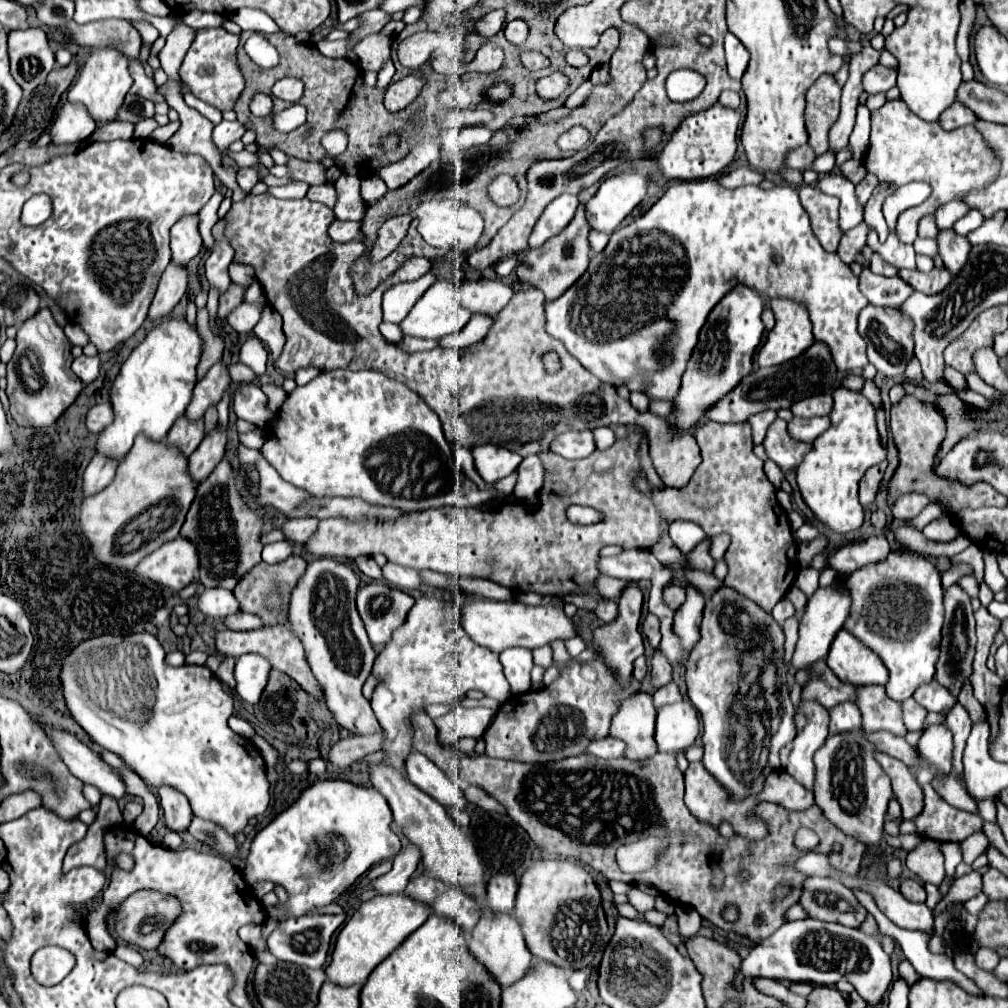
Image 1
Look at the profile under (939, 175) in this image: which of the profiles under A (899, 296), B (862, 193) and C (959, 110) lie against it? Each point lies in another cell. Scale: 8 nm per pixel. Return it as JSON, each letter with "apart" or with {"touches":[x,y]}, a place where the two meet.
{"A":"apart","B":{"touches":[874,176]},"C":{"touches":[953,129]}}

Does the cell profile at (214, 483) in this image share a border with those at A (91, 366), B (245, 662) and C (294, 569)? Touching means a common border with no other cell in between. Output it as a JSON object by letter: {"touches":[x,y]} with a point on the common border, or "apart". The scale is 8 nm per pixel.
{"A":"apart","B":"apart","C":{"touches":[245,574]}}

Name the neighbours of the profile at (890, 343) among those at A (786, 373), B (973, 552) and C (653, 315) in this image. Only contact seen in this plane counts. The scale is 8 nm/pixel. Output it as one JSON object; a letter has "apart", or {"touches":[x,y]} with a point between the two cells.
{"A":"apart","B":"apart","C":{"touches":[861,335]}}

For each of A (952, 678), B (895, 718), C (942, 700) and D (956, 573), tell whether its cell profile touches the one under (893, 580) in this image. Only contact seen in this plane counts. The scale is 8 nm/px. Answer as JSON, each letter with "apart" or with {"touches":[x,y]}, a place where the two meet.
{"A":{"touches":[941,632]},"B":{"touches":[890,697]},"C":{"touches":[920,685]},"D":{"touches":[940,581]}}

